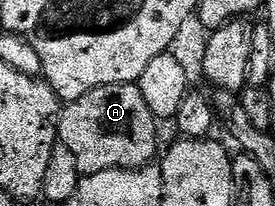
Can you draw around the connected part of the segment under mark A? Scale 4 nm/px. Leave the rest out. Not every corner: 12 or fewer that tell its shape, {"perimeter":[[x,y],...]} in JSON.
{"perimeter":[[140,84],[104,85],[62,108],[77,173],[143,169],[158,118]]}

